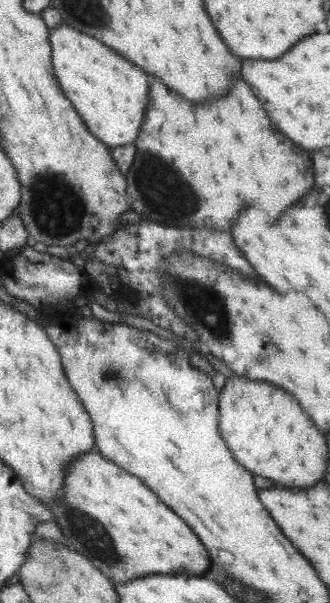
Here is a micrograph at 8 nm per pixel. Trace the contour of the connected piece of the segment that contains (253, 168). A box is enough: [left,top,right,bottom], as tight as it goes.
[124,79,312,232]

